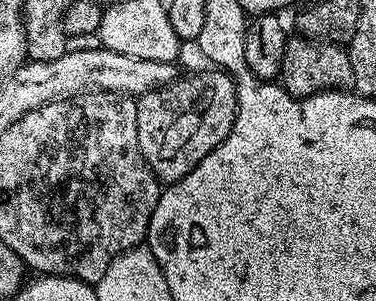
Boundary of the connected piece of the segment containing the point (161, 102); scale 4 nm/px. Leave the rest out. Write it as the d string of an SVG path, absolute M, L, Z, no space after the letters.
M223 70L208 71L212 72L196 72L189 80L181 79L164 88L150 90L136 100L138 150L142 150L142 158L161 185L174 184L186 174L190 174L190 170L194 170L194 166L198 166L202 158L213 152L232 132L236 117L236 83Z

